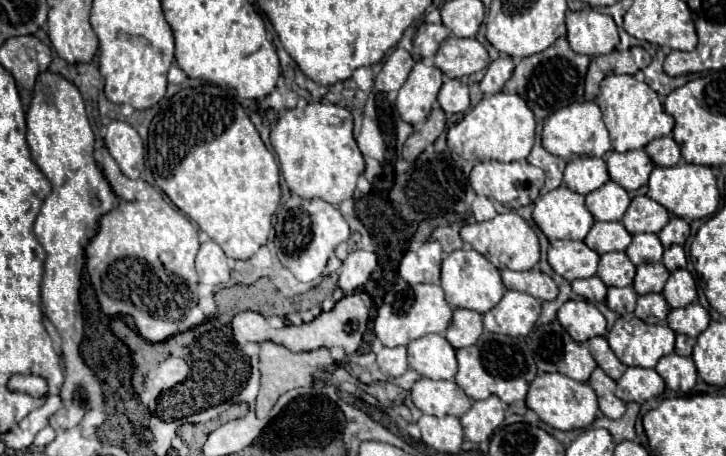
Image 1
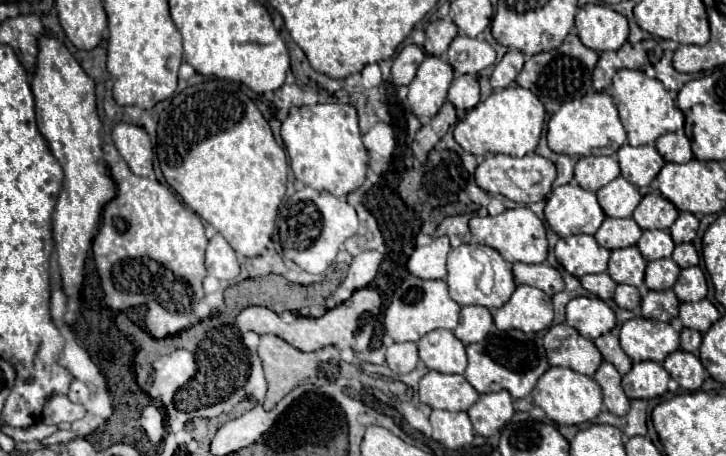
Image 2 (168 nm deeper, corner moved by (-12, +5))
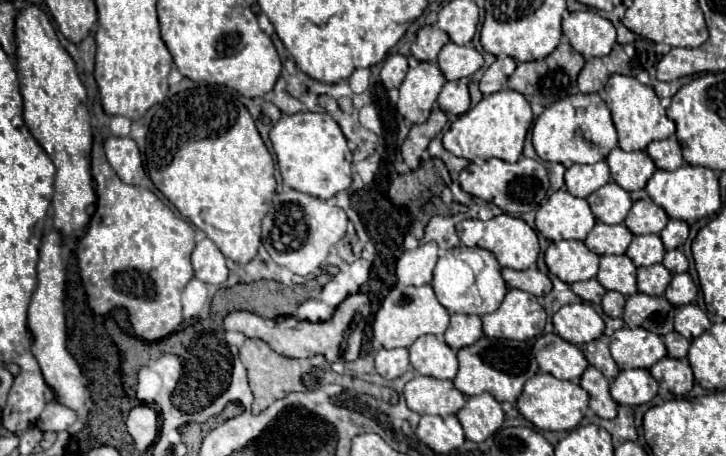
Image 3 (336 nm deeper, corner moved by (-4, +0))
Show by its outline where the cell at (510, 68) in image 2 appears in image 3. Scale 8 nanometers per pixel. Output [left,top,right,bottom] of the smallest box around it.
[480,56,516,96]

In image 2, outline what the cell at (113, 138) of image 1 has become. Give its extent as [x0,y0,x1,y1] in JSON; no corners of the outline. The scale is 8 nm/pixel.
[112,123,154,177]

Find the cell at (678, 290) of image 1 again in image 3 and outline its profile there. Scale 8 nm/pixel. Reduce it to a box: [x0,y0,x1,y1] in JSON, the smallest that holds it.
[666,272,698,306]

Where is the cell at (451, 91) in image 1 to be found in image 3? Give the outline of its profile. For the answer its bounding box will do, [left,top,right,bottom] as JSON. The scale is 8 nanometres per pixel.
[438,80,470,116]

